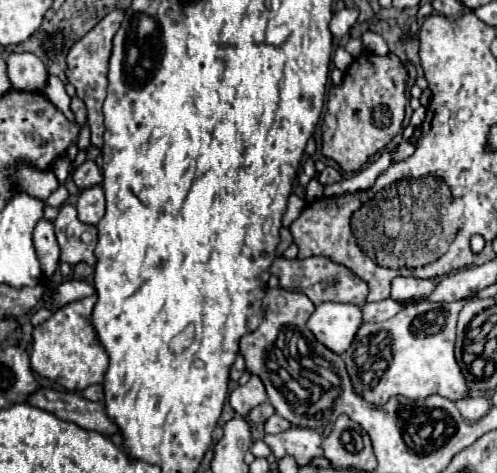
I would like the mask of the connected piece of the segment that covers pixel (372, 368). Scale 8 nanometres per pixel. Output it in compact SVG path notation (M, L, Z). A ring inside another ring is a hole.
M468 298L456 302L420 302L386 322L364 322L350 348L342 354L356 392L374 406L386 404L394 394L410 400L422 400L430 394L440 394L454 402L464 398L468 388L454 358L454 340L456 320L466 302Z

